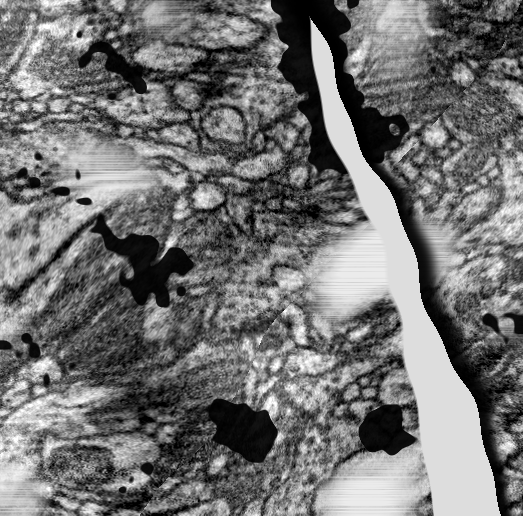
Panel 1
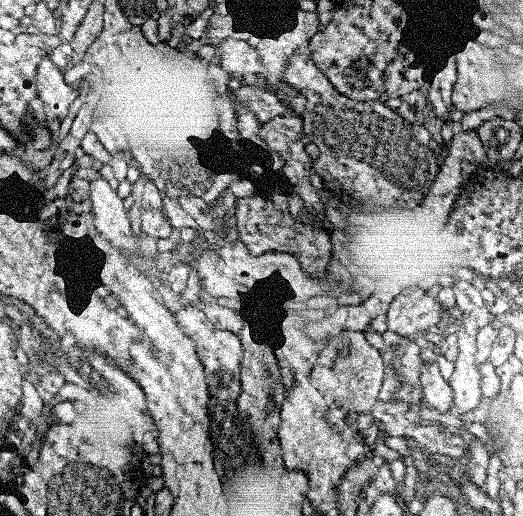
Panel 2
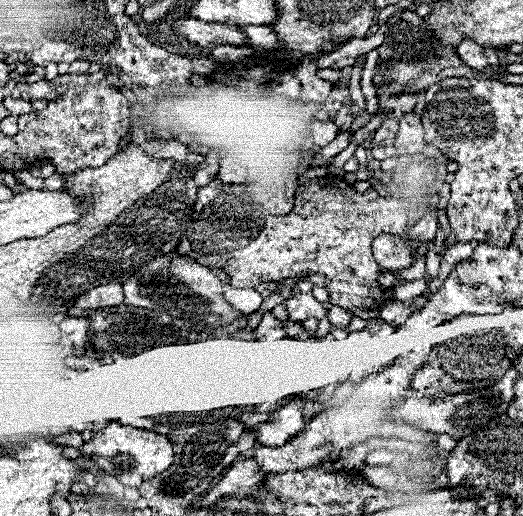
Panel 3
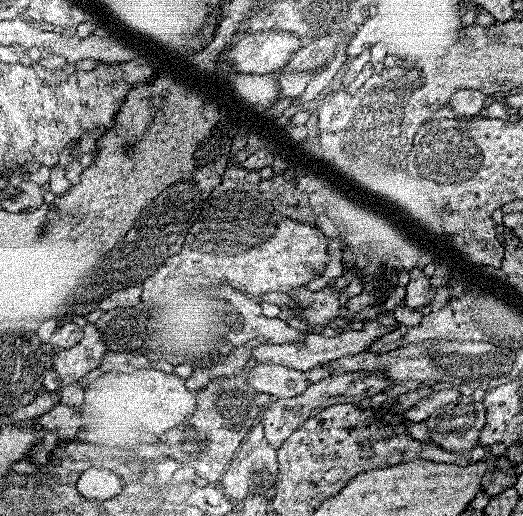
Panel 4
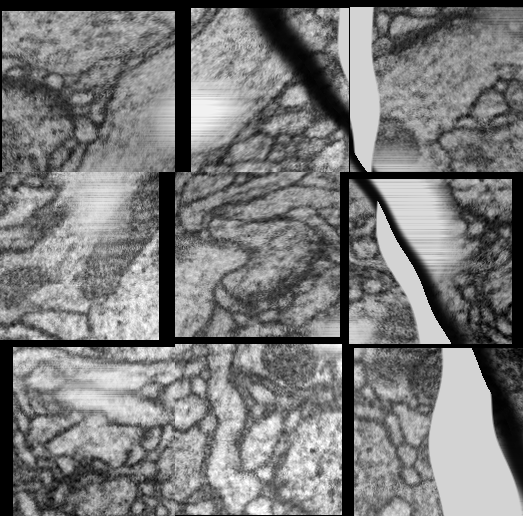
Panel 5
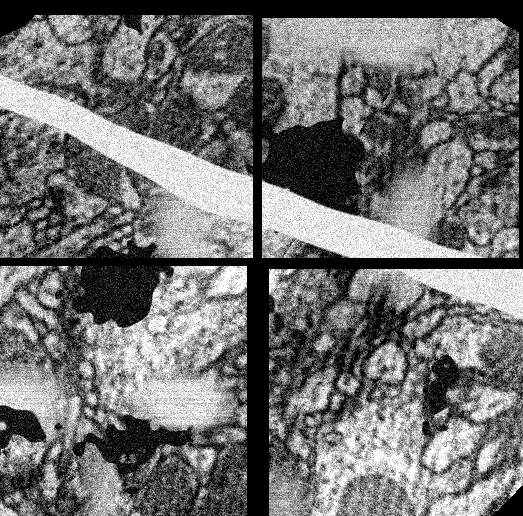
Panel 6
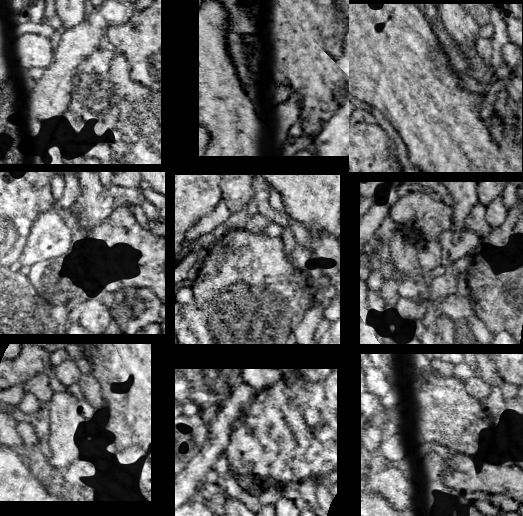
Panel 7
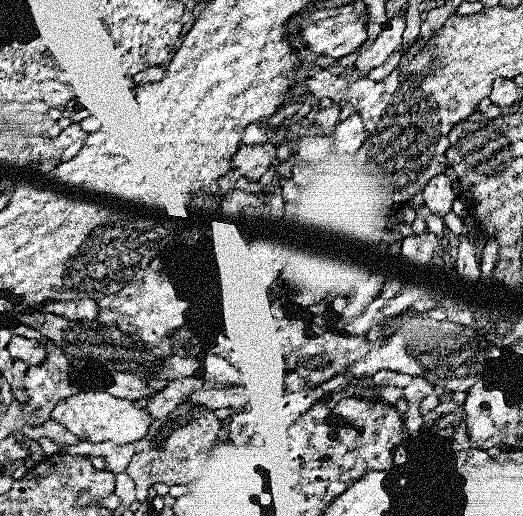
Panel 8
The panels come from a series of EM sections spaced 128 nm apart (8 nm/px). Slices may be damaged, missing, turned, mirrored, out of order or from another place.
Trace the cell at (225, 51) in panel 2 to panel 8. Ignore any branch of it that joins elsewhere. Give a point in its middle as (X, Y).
(439, 194)

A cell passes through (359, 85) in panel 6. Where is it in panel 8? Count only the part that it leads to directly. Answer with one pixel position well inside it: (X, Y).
(45, 386)

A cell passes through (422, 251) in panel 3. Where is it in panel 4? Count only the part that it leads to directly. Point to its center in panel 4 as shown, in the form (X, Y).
(419, 291)

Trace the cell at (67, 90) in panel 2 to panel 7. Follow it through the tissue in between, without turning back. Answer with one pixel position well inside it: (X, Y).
(67, 427)

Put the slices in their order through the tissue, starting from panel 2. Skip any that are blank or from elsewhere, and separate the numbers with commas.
2, 7, 5, 8, 4, 3, 1, 6

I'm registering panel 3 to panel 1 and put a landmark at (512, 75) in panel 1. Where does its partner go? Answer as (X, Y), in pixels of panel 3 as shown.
(492, 79)

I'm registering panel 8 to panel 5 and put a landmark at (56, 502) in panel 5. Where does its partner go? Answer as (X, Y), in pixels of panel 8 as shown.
(37, 489)

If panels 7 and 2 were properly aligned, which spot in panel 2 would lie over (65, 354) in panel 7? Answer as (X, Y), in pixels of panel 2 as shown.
(56, 39)

